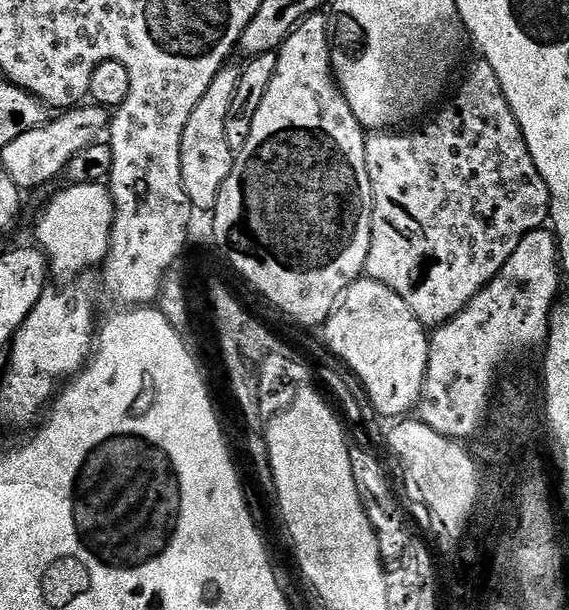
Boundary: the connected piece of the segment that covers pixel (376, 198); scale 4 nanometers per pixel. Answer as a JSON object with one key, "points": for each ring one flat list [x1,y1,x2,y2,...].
{"points":[[481,58,475,60,470,73,463,78,458,93,450,101,447,99,437,109,439,112,431,118,430,124,424,125,419,132,378,130,366,137,366,165,372,186,372,238,366,259,365,275,388,286,388,290,400,294,400,298,404,298,405,304,408,305,408,310,412,310,412,314,416,314,419,322,427,326,446,324,456,314,460,314,460,310,468,306,471,298,489,280,496,279,503,266,512,258,512,254,516,254,516,246,520,246,526,233,535,232,550,220,550,191,544,178,540,178,540,170,536,170,536,162,532,162,528,142,524,142,524,134,516,122,516,114,512,114,512,106,508,106,508,98,504,98,500,78,496,78,496,70,492,70,488,61]]}

